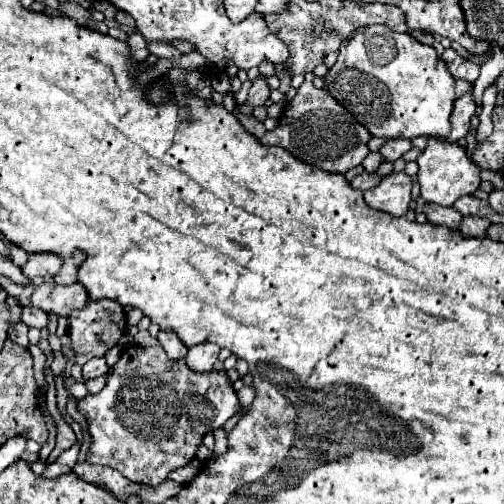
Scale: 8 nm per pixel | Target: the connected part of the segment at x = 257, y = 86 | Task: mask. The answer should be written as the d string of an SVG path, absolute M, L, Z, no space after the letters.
M259 76L259 78L253 82L253 86L251 86L251 90L249 90L247 100L245 100L245 102L239 106L241 114L253 116L253 110L255 110L259 104L263 106L267 98L269 98L269 88L267 88L267 84L265 84L263 76Z

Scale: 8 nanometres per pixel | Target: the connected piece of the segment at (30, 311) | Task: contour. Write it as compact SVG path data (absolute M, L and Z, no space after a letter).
M23 308L21 320L23 320L29 328L37 328L37 330L49 326L49 314L41 312L39 308Z

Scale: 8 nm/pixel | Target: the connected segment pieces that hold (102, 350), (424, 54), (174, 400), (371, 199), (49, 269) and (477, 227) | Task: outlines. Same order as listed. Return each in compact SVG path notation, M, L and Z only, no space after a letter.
M101 300L101 302L89 302L83 310L75 310L69 314L69 338L71 338L71 346L75 350L75 364L83 366L87 360L95 358L95 356L105 356L107 350L111 350L117 340L125 334L127 322L125 322L125 312L121 306L117 306L117 302L109 302L109 300Z
M383 24L367 26L353 34L339 52L333 68L325 74L327 92L337 98L355 118L377 138L417 138L431 136L447 140L451 132L451 112L455 106L455 78L449 74L445 62L437 56L433 46L417 42L409 34L397 34Z
M131 346L123 350L105 388L99 394L89 394L79 400L77 410L89 420L91 446L87 462L115 468L131 482L145 486L159 486L171 470L191 464L207 432L223 428L223 424L237 414L245 414L225 372L211 370L209 374L197 374L185 360L169 360L161 346Z
M393 172L385 176L379 186L365 192L365 202L391 216L405 216L411 202L411 188L413 182L405 172Z
M43 252L43 254L31 254L29 264L25 264L21 270L29 278L35 278L35 276L43 276L43 278L51 276L53 278L61 270L61 266L63 266L61 258L57 258L55 254Z
M465 216L459 230L461 234L465 236L473 236L473 238L485 238L487 236L487 230L489 230L491 222L487 218L471 218L471 216Z

